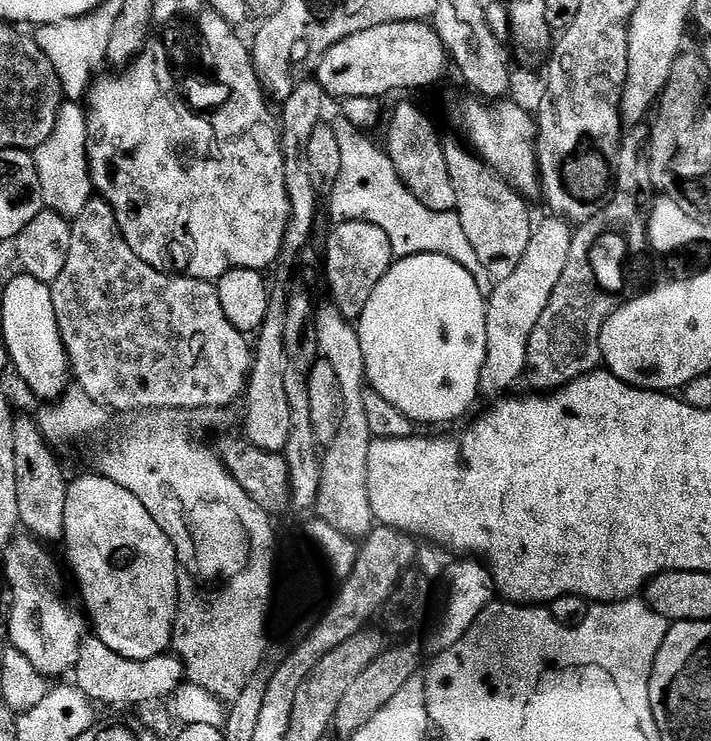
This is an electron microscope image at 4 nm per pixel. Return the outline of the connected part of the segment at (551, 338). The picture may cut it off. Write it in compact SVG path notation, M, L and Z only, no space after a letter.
M573 231L566 270L562 270L562 278L558 278L558 286L554 286L554 294L550 294L550 302L546 302L542 318L538 318L538 326L534 326L534 334L530 334L526 380L536 387L533 389L544 394L551 394L557 388L565 388L579 376L597 371L602 364L600 335L602 326L613 312L600 300L598 278L590 278L590 274L584 274L598 272L596 266L584 266L584 260L586 244L582 242L580 246L580 236Z

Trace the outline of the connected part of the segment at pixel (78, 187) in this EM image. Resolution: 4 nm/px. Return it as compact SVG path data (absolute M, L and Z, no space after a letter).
M60 107L58 118L54 122L54 130L50 130L50 136L46 138L46 142L42 142L42 146L34 149L34 159L45 205L50 206L51 211L57 212L60 216L75 218L78 214L82 214L86 202L94 198L92 175L88 170L88 119L83 107Z

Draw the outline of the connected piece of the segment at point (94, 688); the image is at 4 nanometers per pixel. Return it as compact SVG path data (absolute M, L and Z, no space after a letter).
M94 634L85 635L74 669L75 676L74 684L80 689L80 693L97 705L109 704L112 708L148 704L151 700L162 699L163 696L171 697L176 688L186 680L184 662L179 656L165 654L145 660L122 658L114 654L114 650L110 650L110 646L106 646L106 642L102 642Z

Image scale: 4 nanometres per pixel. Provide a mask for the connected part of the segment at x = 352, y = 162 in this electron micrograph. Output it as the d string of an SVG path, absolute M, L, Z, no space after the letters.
M341 114L335 115L331 119L334 135L337 137L337 145L341 150L341 173L334 184L334 190L328 194L328 212L337 225L344 221L366 221L378 228L390 239L393 255L398 258L405 256L417 256L420 253L442 254L454 262L458 262L463 269L468 270L475 282L478 284L479 293L485 299L492 295L495 288L495 281L482 262L478 259L478 254L474 251L474 246L467 241L466 232L462 227L461 219L458 218L454 210L434 211L422 205L418 198L409 191L409 188L402 182L396 167L389 158L385 149L380 149L368 138L365 131L358 129Z

